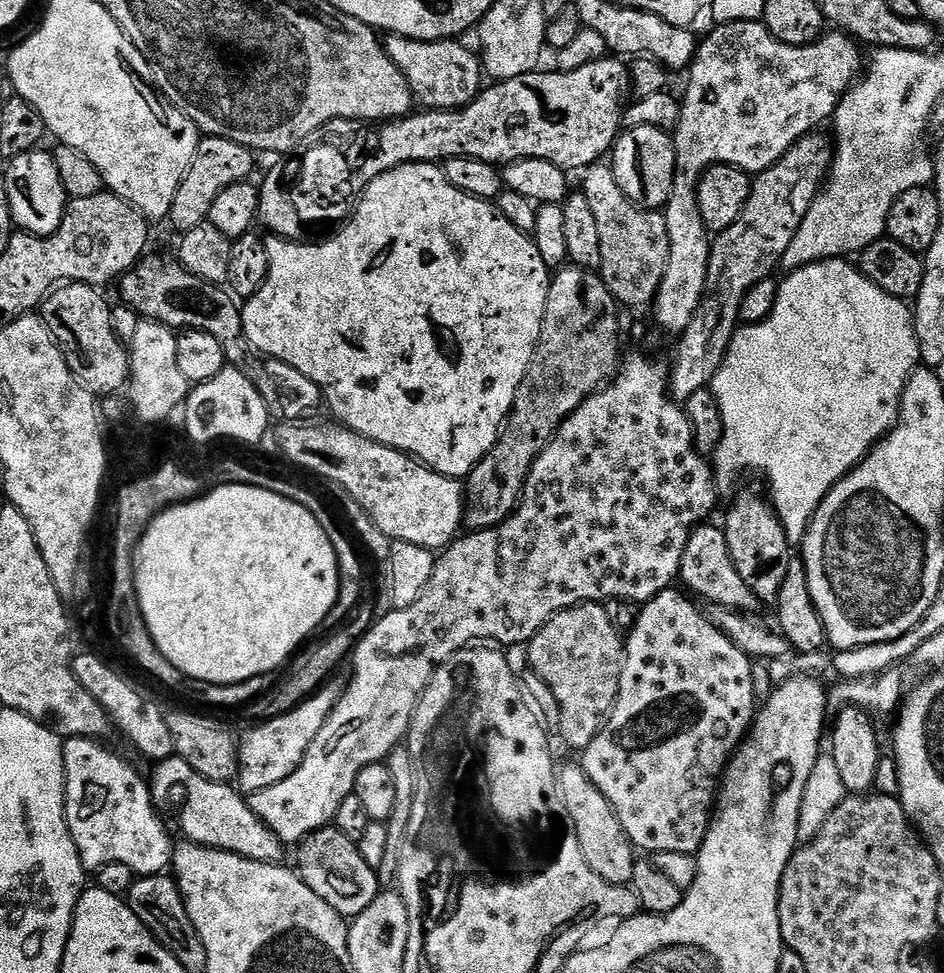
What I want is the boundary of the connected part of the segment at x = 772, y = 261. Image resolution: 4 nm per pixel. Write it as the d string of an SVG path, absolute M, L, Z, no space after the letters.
M820 134L804 136L778 163L752 180L750 198L746 198L738 222L712 240L702 302L694 318L690 318L690 326L679 333L676 361L670 364L673 400L686 402L690 394L711 385L741 323L739 307L747 291L780 268L782 254L786 254L794 234L798 234L798 226L802 226L802 218L816 201L832 166L833 141L816 135Z

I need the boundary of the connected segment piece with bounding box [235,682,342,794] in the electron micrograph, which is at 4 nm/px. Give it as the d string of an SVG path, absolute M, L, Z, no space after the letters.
M325 683L320 691L313 692L308 699L303 700L285 716L257 723L253 727L256 728L253 732L239 737L235 783L241 793L251 794L266 790L282 782L282 778L290 778L290 774L298 770L306 750L310 748L310 742L314 742L314 738L318 736L318 730L322 730L326 718L330 716L337 700L340 699L341 685L332 683Z

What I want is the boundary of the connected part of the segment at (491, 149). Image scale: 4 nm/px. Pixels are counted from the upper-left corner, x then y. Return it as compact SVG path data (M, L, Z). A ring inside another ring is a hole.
M605 58L594 62L590 66L582 66L582 70L570 70L562 72L559 70L551 70L552 72L540 72L541 70L533 70L522 74L518 78L510 78L493 83L493 88L485 87L480 95L465 106L465 108L434 108L431 110L416 110L406 116L401 116L398 120L390 120L381 123L379 126L345 126L343 123L336 122L331 125L330 134L324 134L319 137L320 141L328 142L332 146L332 150L338 154L338 158L342 158L342 164L346 164L346 170L352 170L354 174L354 188L363 193L370 182L374 182L374 178L378 178L384 172L389 172L392 168L397 168L403 164L435 164L443 162L450 158L458 158L459 156L469 156L475 160L481 160L487 164L503 166L512 164L516 160L545 160L546 162L554 162L554 166L565 170L583 170L590 165L603 161L605 157L611 153L616 137L622 131L622 113L626 107L626 99L624 100L624 92L630 88L630 68L623 59Z

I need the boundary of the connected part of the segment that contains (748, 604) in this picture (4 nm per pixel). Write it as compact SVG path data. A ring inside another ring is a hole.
M705 522L698 528L693 528L690 538L686 542L686 550L682 554L680 563L679 583L693 597L701 601L708 600L709 605L717 604L735 612L755 613L761 607L760 599L742 582L742 574L734 570L734 558L730 558L730 546L726 546L726 534L723 527Z

